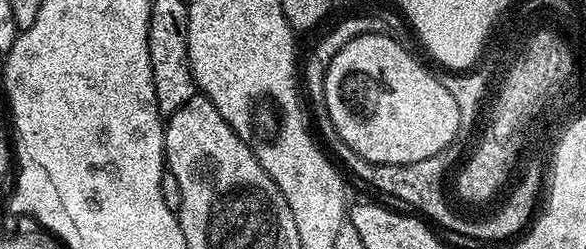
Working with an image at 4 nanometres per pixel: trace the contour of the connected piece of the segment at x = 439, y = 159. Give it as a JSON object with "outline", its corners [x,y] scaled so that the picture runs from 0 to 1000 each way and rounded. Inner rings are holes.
{"outline":[[[590,64],[572,112],[560,116],[538,169],[536,197],[524,217],[522,273],[519,257],[519,386],[526,406],[526,434],[532,454],[534,494],[539,502],[541,542],[548,550],[555,590],[568,614],[575,655],[592,695],[597,687],[608,719],[619,723],[625,739],[633,739],[642,767],[654,771],[659,787],[674,787],[683,815],[695,819],[695,827],[686,827],[718,859],[722,871],[732,876],[742,904],[753,908],[756,920],[761,920],[766,900],[773,900],[771,932],[775,936],[782,916],[782,900],[788,900],[788,892],[775,884],[775,871],[768,867],[761,835],[756,835],[754,787],[749,783],[749,759],[758,739],[754,687],[761,675],[761,639],[771,618],[768,594],[759,594],[744,618],[737,618],[737,635],[724,635],[717,651],[703,651],[701,659],[637,659],[621,635],[614,635],[614,618],[608,618],[596,594],[587,570],[587,554],[580,554],[573,538],[573,506],[567,506],[567,474],[560,474],[560,426],[553,410],[553,313],[560,297],[560,265],[567,249],[567,233],[573,217],[580,217],[580,201],[587,185],[594,185],[594,169],[601,169],[601,153],[619,145],[630,129],[657,133],[659,124],[657,76],[647,72],[643,80],[638,64]]]}

